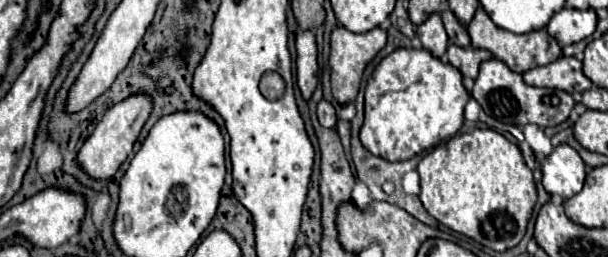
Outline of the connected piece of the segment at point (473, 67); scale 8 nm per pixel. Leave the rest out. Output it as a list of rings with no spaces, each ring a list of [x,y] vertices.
[[[449,45],[447,49],[447,61],[457,67],[465,77],[477,79],[479,75],[479,65],[485,59],[491,59],[493,55],[485,49],[475,49],[475,47],[457,47],[457,45]]]

